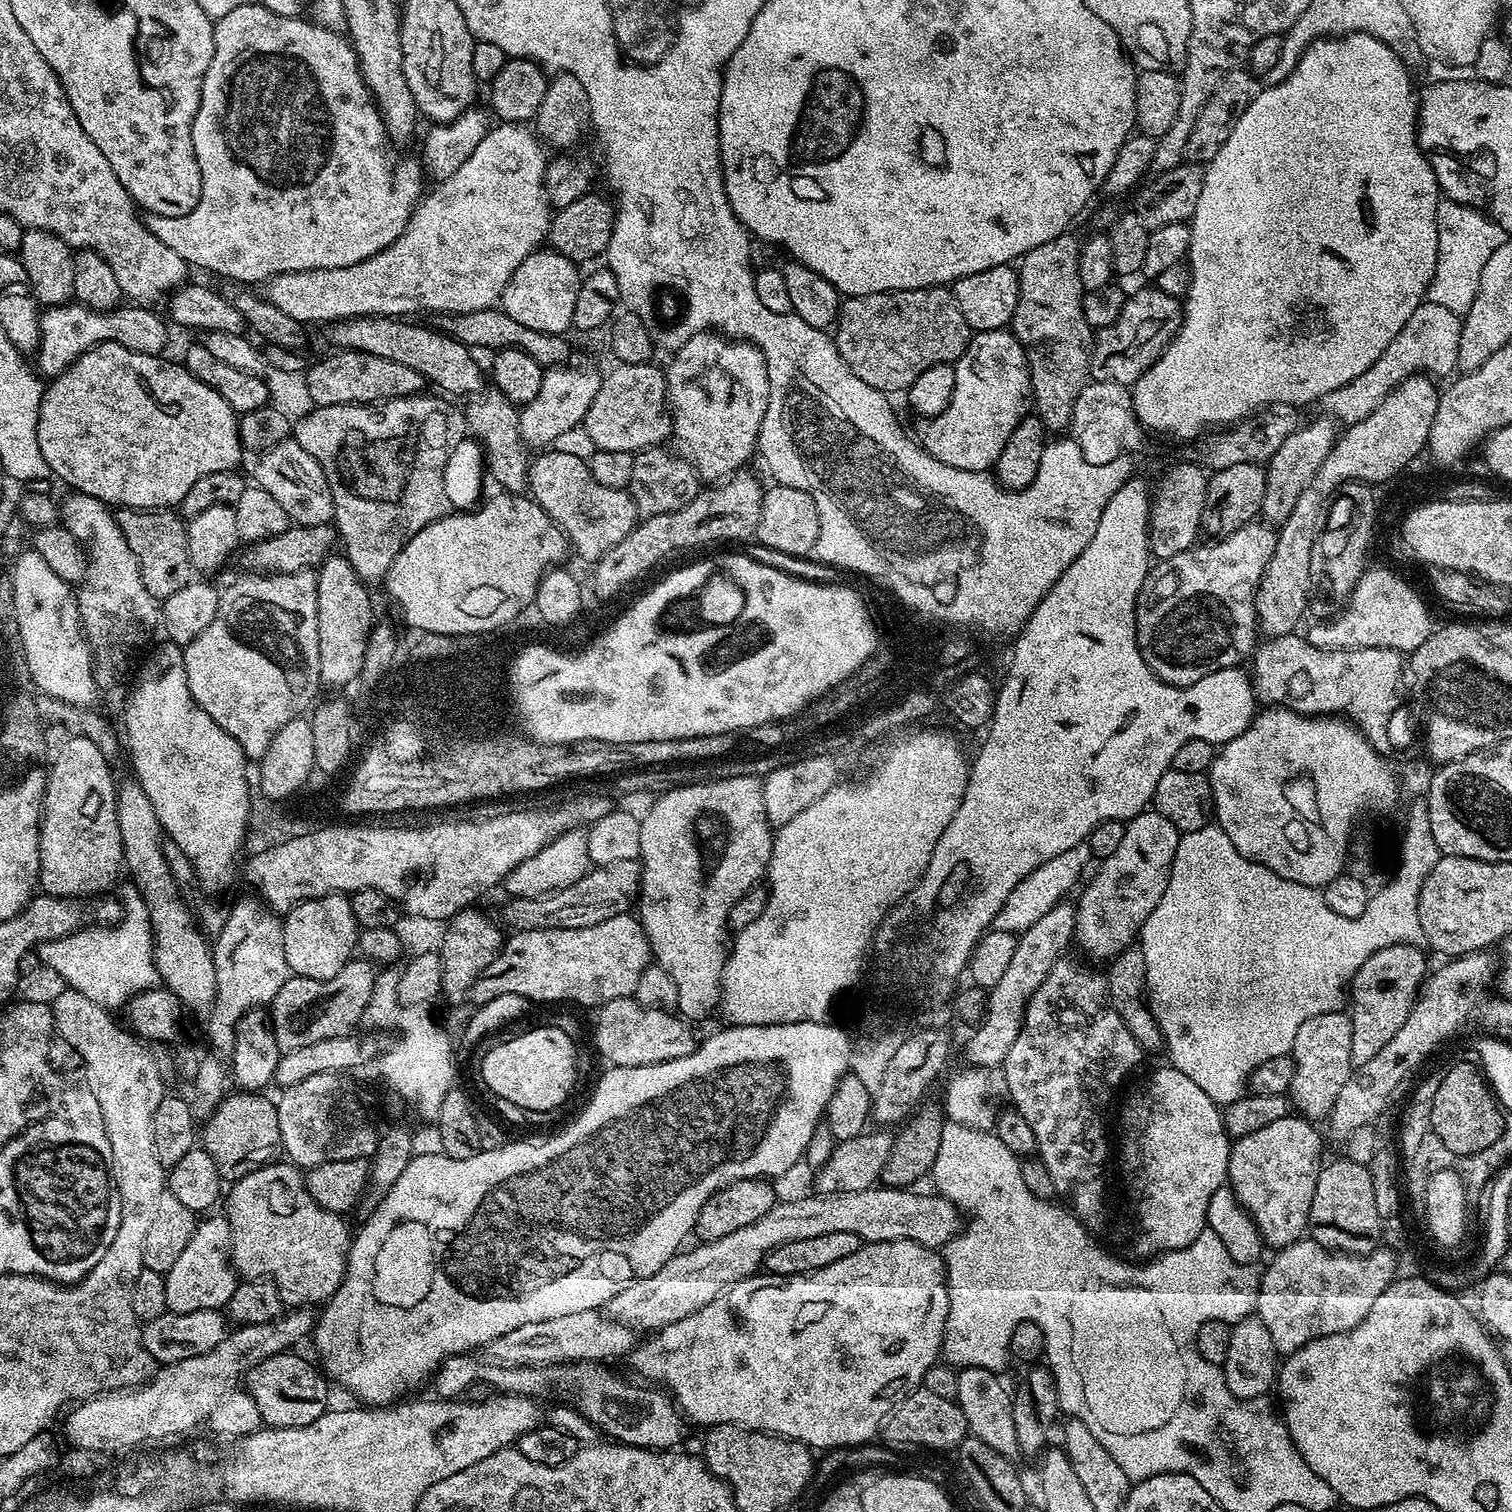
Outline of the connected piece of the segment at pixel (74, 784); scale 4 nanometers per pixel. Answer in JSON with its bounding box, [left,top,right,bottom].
[38,734,125,902]

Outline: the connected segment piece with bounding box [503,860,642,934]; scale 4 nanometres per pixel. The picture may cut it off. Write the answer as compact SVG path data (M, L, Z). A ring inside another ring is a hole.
M634 860L593 867L569 888L559 888L547 896L509 899L504 908L503 923L508 923L513 933L525 934L528 930L539 928L585 928L598 926L598 922L616 920L633 911L640 895L641 871L641 865Z

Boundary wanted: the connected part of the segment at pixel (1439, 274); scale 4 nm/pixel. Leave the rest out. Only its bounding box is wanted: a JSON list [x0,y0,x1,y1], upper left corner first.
[1427,199,1506,314]

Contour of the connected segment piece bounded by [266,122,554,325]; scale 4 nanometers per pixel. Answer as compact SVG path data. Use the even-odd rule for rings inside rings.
M503 122L489 127L474 154L470 154L450 178L439 181L433 187L436 189L433 192L431 189L421 199L404 233L386 251L350 268L274 276L267 281L266 299L278 306L282 314L290 314L290 318L309 325L320 324L323 320L349 320L352 316L408 318L411 312L459 314L493 307L503 297L514 270L539 249L536 247L540 243L545 243L552 226L554 212L544 189L546 155L543 147L535 131L527 127Z

